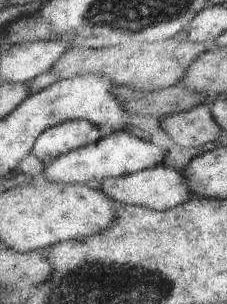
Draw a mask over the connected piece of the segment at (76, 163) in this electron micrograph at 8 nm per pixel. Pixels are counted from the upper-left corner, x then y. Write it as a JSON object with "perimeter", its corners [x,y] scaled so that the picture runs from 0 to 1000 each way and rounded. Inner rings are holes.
{"perimeter":[[[502,431],[454,451],[432,470],[348,484],[247,523],[225,523],[207,536],[181,533],[189,553],[181,576],[238,602],[383,605],[401,592],[463,592],[480,582],[586,576],[722,543],[740,507],[753,507],[753,500],[758,493],[709,490],[700,480],[621,461],[621,454],[551,431]]]}

